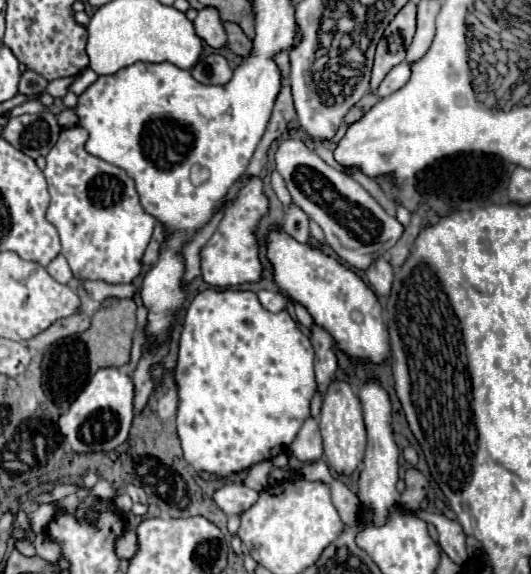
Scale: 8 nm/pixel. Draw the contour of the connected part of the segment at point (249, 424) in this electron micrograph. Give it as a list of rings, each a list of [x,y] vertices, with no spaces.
[[[206,289],[194,297],[186,311],[180,337],[178,365],[174,371],[178,385],[176,427],[184,459],[196,471],[230,475],[250,469],[260,461],[274,459],[294,441],[302,423],[310,417],[310,399],[316,391],[314,349],[310,339],[290,313],[266,311],[254,291],[214,291]]]

